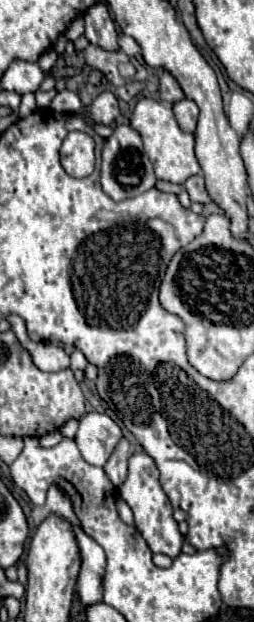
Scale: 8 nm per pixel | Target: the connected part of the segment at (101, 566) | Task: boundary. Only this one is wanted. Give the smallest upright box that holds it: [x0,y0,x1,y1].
[73,523,105,605]

